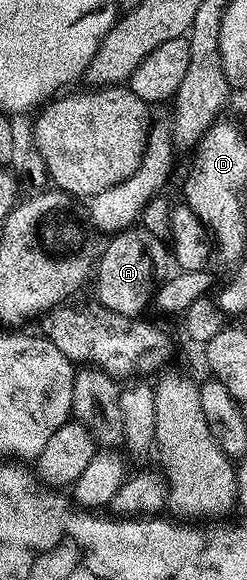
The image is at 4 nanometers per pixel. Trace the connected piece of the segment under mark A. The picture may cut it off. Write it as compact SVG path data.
M140 225L117 232L109 238L108 243L101 259L99 256L96 267L98 295L101 301L99 304L107 311L133 317L139 316L143 312L141 310L146 305L149 306L158 285L158 279L165 278L169 274L168 265L170 267L172 263L169 248L162 239L154 236L149 230Z

